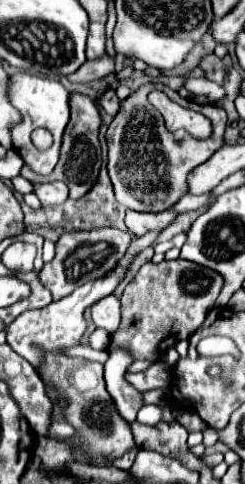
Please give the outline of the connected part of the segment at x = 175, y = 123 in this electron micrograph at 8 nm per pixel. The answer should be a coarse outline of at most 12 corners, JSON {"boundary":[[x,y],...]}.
{"boundary":[[156,90],[148,96],[168,130],[186,130],[206,140],[212,124],[204,114],[182,108]]}

